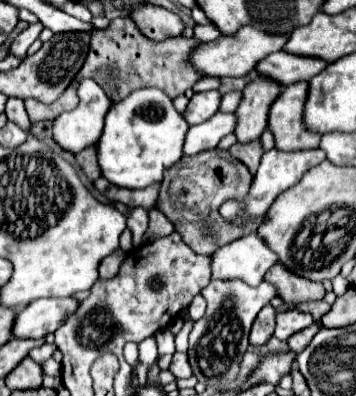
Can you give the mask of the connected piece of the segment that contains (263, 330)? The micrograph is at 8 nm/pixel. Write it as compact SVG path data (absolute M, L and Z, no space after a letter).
M266 304L254 320L254 326L250 332L250 344L262 346L274 334L274 318L276 318L276 310L270 304Z

